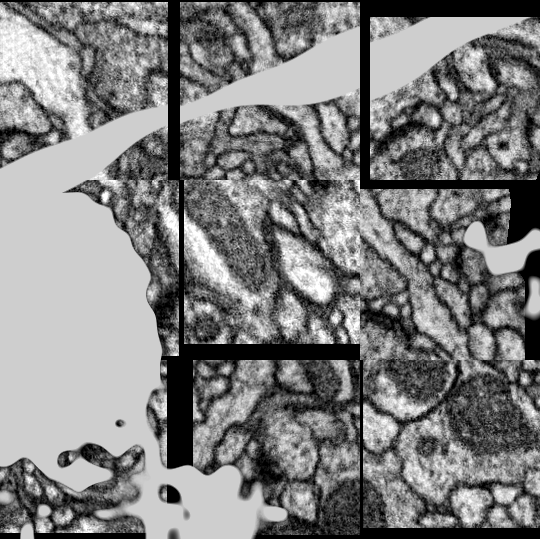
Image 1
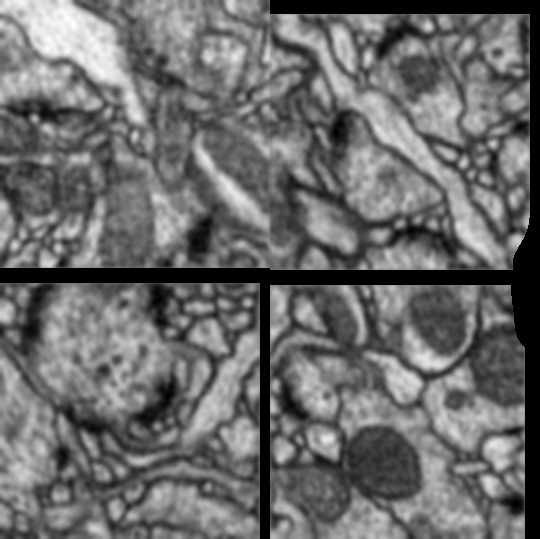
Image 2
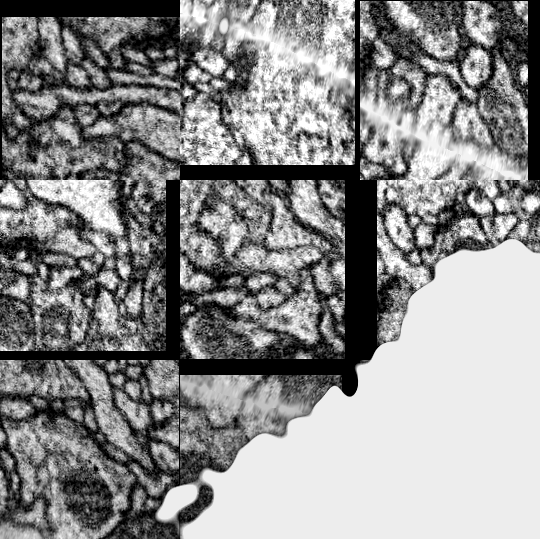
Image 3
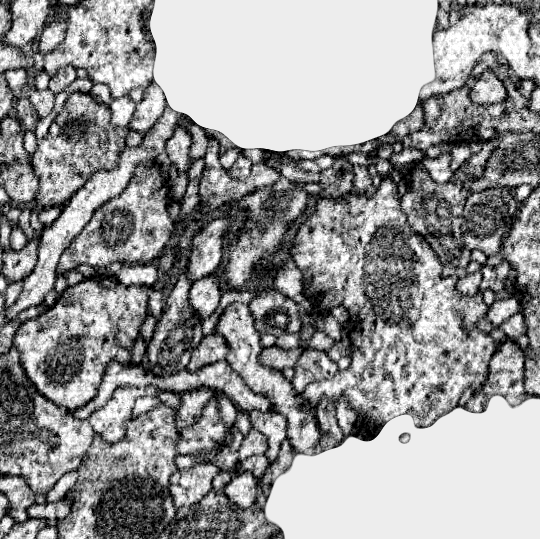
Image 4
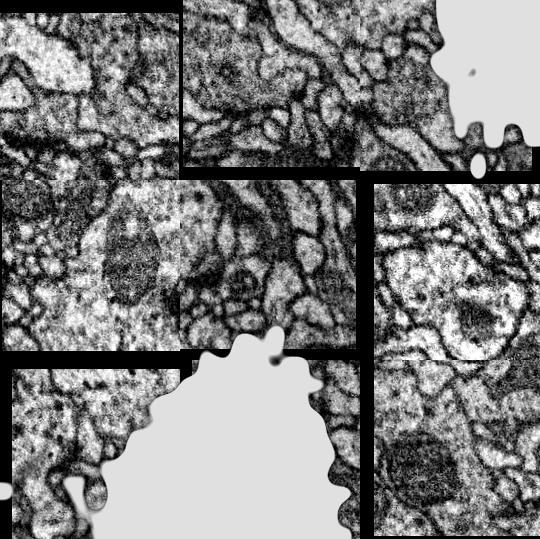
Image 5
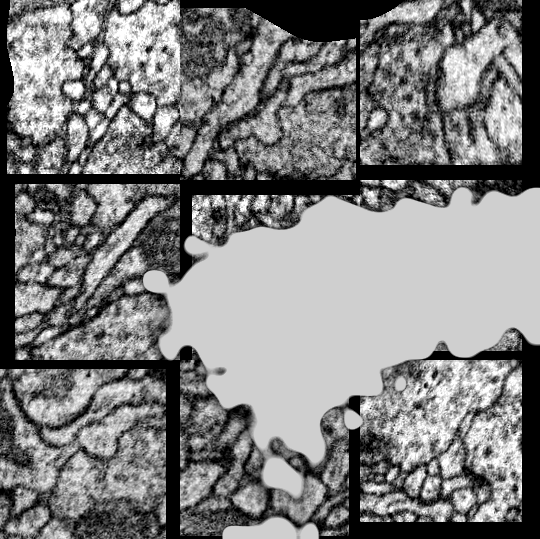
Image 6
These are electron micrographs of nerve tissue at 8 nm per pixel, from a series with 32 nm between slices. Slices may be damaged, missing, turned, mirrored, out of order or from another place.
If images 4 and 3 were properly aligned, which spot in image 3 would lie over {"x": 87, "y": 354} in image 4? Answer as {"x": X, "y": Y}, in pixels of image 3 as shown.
{"x": 66, "y": 492}

